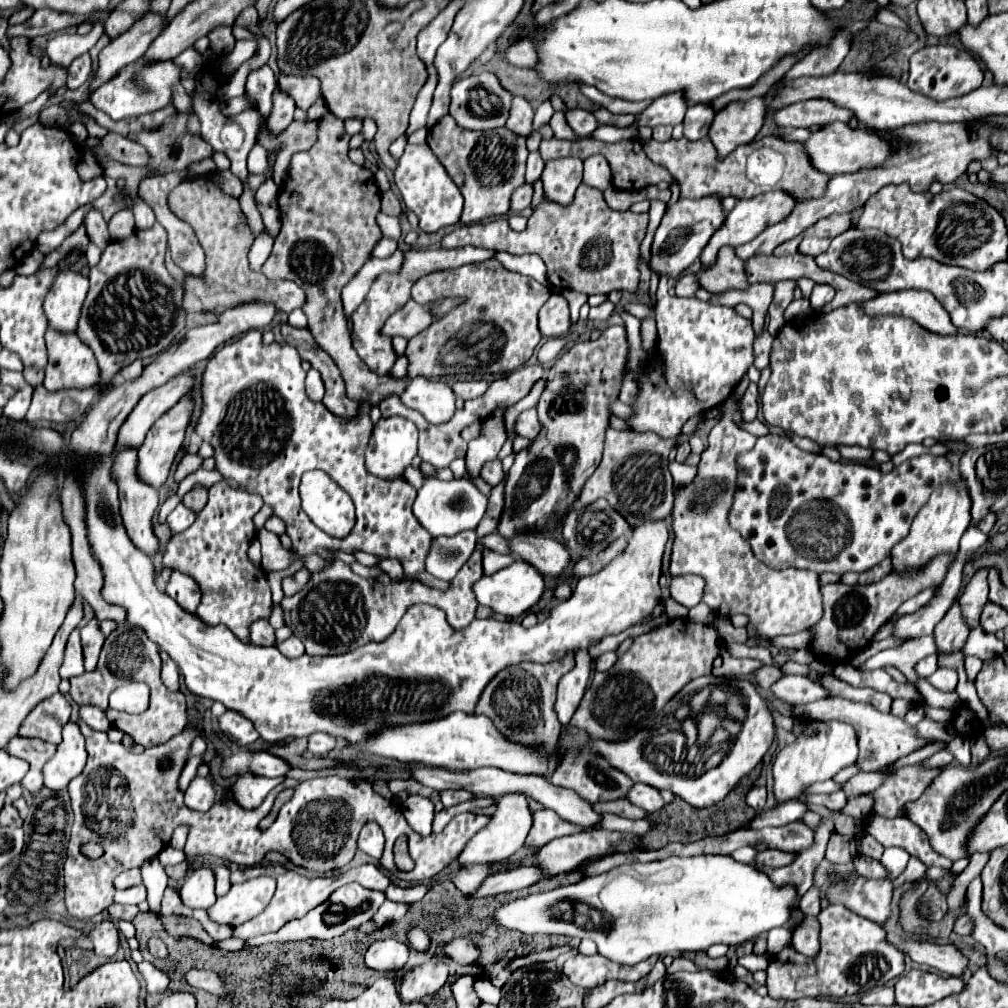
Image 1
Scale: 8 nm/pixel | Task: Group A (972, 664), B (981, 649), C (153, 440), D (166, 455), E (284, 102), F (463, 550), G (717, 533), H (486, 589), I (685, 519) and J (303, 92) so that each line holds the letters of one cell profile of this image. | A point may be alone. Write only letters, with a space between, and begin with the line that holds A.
A
B
C D
E
F
G I
H
J

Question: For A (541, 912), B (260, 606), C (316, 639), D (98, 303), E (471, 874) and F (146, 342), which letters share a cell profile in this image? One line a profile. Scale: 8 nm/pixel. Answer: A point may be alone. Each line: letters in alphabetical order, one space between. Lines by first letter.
A
B
C
D F
E

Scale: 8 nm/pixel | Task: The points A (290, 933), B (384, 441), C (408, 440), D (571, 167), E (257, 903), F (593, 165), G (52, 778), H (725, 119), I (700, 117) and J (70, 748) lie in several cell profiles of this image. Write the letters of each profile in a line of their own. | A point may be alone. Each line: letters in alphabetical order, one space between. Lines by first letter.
A
B C
D
E
F
G J
H
I

